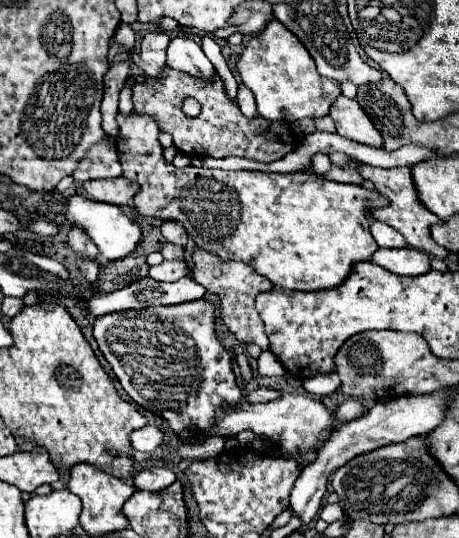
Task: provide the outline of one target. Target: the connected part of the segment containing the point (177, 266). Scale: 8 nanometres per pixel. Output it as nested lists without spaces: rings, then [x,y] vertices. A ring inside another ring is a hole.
[[[162,261],[160,265],[150,267],[150,277],[154,281],[178,281],[190,273],[184,261]]]

